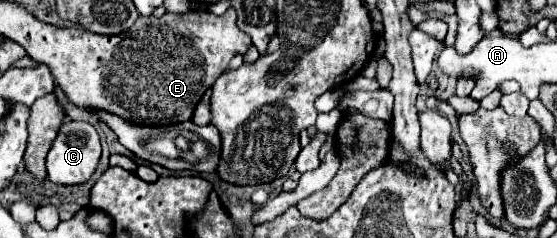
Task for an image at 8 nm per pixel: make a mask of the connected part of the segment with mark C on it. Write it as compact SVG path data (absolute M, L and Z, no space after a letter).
M68 121L60 127L58 137L54 139L52 149L48 153L48 159L46 159L48 179L52 183L62 183L62 185L86 183L96 171L100 155L102 155L102 145L100 145L98 131L86 121Z

